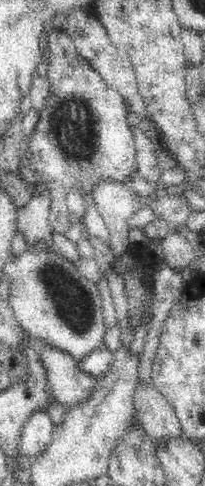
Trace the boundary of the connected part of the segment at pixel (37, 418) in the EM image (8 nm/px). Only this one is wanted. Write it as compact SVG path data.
M43 410L31 416L22 427L19 439L19 449L28 459L43 453L50 441L55 437L57 426L51 422L47 413Z

